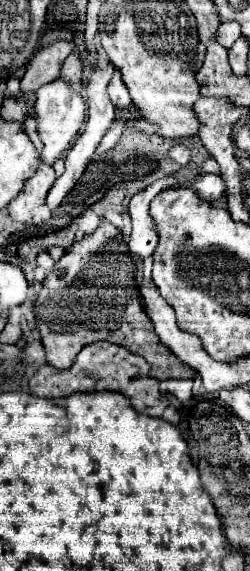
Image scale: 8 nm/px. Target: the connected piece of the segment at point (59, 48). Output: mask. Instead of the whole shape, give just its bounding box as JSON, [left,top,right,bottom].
[22,41,74,91]

